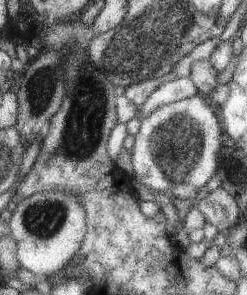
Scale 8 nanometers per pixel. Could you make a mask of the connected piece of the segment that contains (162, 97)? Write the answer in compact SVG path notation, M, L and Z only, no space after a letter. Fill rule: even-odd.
M181 77L162 85L159 85L145 101L145 104L139 108L138 116L143 118L150 112L153 112L158 106L180 101L198 93L198 88L195 86L190 77Z

